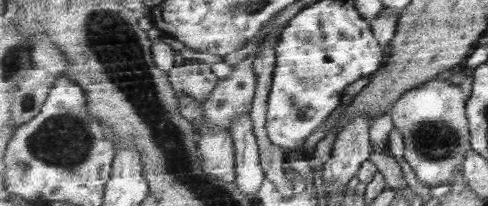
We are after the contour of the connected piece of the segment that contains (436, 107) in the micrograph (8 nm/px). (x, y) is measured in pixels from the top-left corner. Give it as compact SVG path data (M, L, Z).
M432 80L407 92L390 111L394 127L403 135L406 162L429 188L451 183L471 152L468 95L463 89L464 85L458 82Z

